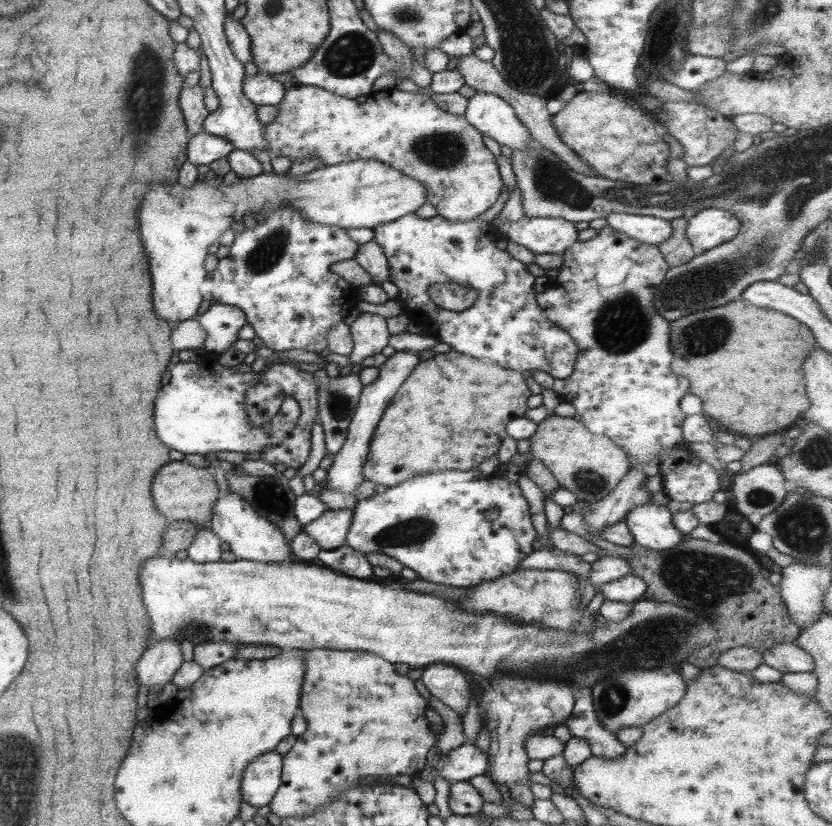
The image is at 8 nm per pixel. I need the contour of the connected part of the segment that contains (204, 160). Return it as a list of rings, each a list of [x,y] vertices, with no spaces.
[[[201,131],[188,137],[186,159],[195,166],[208,165],[218,158],[225,157],[233,149],[234,146],[228,140]]]

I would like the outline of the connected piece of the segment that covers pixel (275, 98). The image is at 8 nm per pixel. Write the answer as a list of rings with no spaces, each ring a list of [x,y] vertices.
[[[256,73],[251,76],[243,75],[241,92],[255,106],[276,107],[285,90],[283,85],[273,80],[267,73]]]

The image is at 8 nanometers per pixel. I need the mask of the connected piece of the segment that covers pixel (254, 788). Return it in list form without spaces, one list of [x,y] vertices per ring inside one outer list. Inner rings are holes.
[[[274,751],[254,758],[243,770],[239,794],[253,807],[268,806],[280,784],[282,756]]]

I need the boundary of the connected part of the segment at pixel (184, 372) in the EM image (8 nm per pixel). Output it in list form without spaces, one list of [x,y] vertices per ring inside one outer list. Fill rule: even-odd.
[[[203,350],[200,357],[195,361],[177,362],[169,372],[171,372],[171,380],[169,384],[165,384],[155,398],[155,414],[153,414],[153,422],[155,422],[155,432],[157,438],[183,454],[201,454],[209,455],[211,452],[263,452],[268,450],[268,446],[278,446],[285,438],[292,433],[295,428],[297,419],[300,415],[300,408],[293,398],[286,398],[280,405],[277,414],[264,422],[258,427],[253,426],[248,419],[245,409],[243,409],[243,393],[247,391],[247,386],[251,386],[253,382],[258,382],[259,373],[241,373],[233,369],[233,367],[225,367],[217,363],[218,354],[210,353]]]

